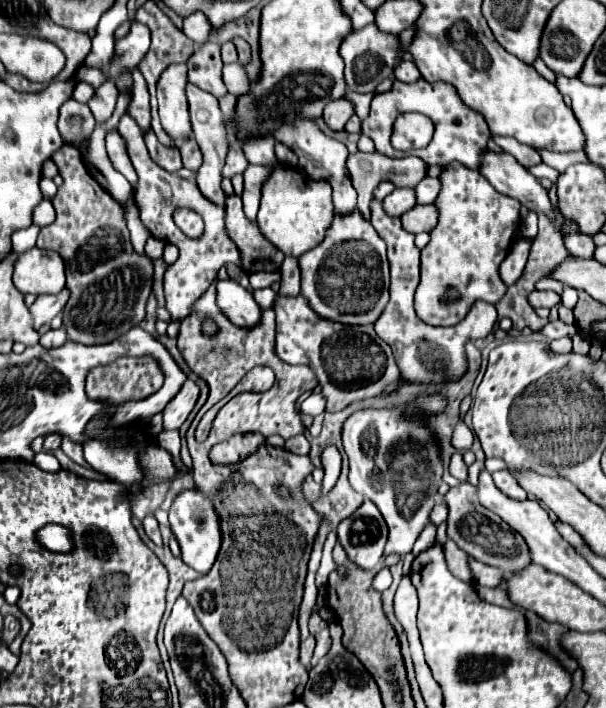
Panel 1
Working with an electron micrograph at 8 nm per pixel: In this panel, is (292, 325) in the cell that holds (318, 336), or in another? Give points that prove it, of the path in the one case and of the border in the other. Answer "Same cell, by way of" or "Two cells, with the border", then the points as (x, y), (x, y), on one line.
Same cell, by way of (300, 340), (290, 326)

